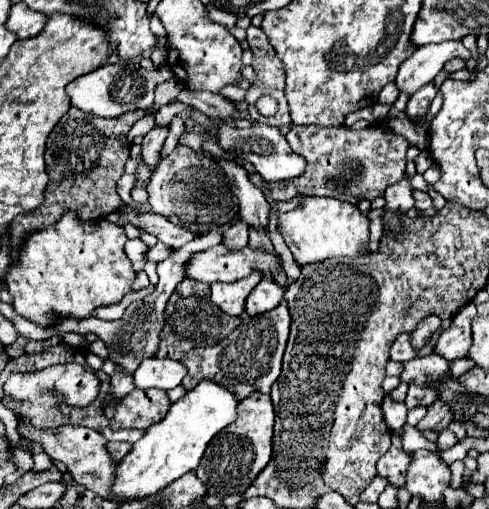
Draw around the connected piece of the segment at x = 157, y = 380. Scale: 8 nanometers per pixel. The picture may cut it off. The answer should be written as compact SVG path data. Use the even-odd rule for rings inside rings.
M147 358L139 364L133 378L135 378L135 386L143 388L143 390L147 390L147 388L171 390L177 384L181 384L185 374L187 374L187 368L179 360Z

